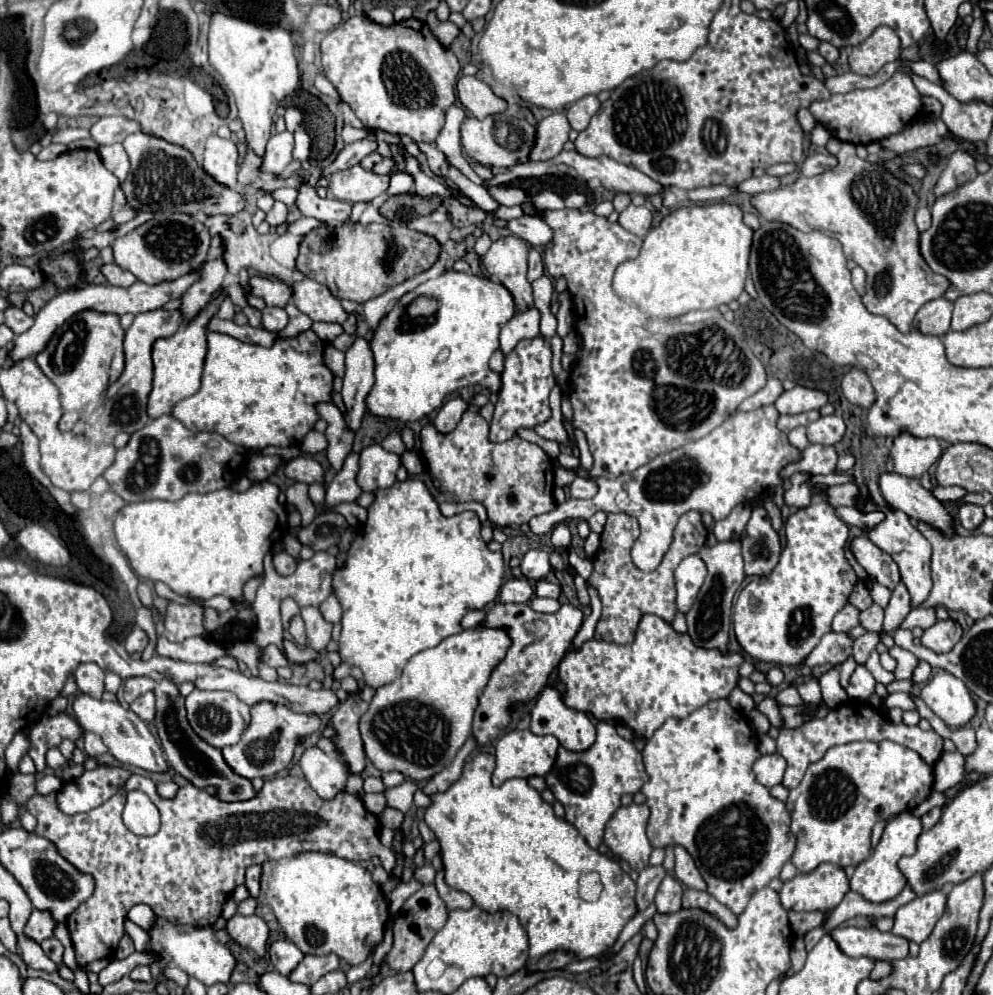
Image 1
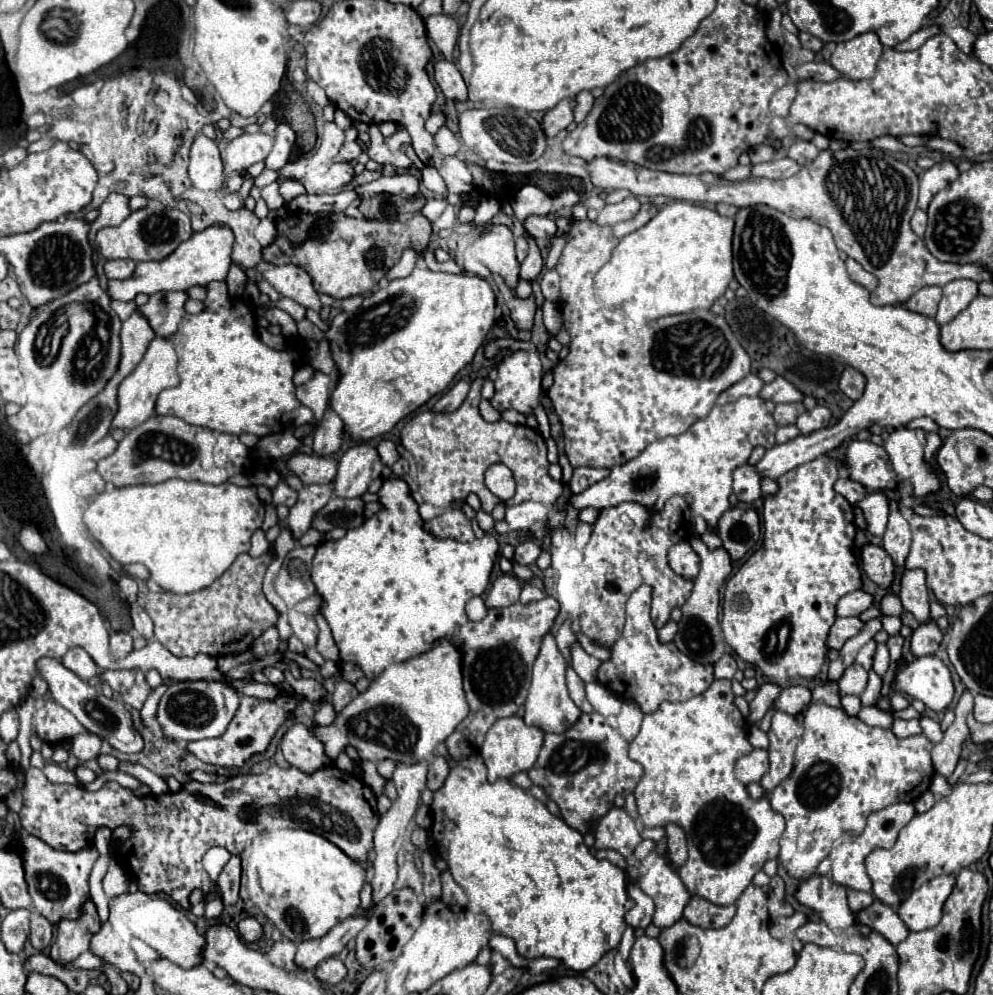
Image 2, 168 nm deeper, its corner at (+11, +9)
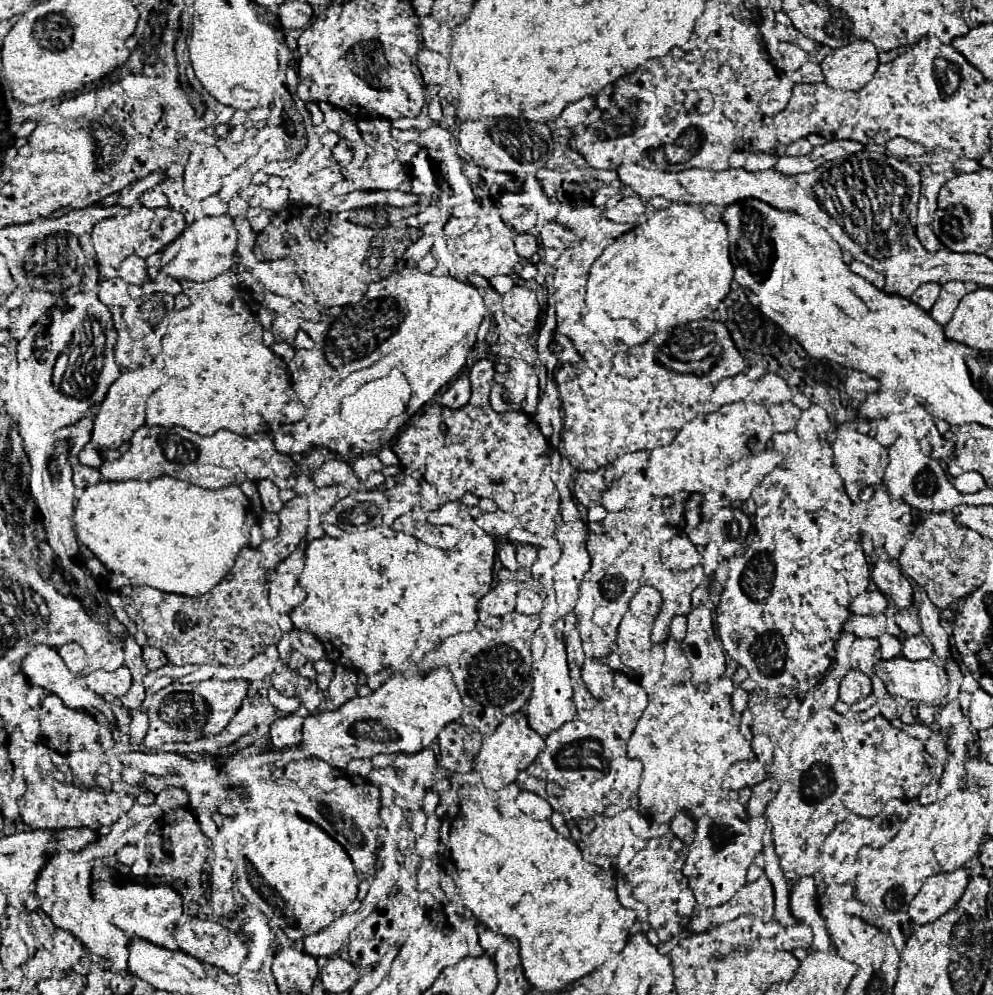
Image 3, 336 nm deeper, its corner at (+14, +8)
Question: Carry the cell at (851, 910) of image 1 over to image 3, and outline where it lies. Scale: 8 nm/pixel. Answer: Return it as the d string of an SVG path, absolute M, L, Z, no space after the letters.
M756 920L754 924L752 924L752 928L754 928L754 932L756 932L756 936L758 938L774 938L774 934L782 928L776 920L768 920L768 922L764 922L764 920Z

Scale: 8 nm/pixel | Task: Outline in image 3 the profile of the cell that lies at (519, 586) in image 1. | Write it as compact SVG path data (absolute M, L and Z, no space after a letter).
M498 582L482 600L480 610L490 616L504 616L514 610L518 586L512 582Z

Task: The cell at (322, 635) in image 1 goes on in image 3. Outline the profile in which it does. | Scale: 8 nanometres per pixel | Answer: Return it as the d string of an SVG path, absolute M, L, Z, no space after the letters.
M294 628L290 632L286 632L288 640L294 644L294 648L298 652L302 652L308 660L322 660L324 658L324 646L322 646L322 640L320 636L308 632L308 630L300 630L300 628Z

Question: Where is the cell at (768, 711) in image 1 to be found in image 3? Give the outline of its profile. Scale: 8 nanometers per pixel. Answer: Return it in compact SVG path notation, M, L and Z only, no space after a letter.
M820 708L820 712L812 712L804 726L792 736L788 744L788 758L790 766L782 778L782 786L766 806L766 820L774 850L788 880L802 876L812 878L816 874L816 856L820 854L820 844L850 814L864 818L878 816L886 800L898 798L912 802L932 782L932 768L922 742L902 730L896 730L884 716L876 716L868 722L854 722L832 708Z

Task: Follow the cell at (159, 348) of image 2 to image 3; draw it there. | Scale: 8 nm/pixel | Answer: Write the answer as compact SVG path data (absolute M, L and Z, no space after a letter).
M152 360L152 364L144 364L144 368L132 368L132 372L122 372L122 376L108 388L106 392L106 400L102 400L102 404L98 406L96 418L94 418L94 434L92 434L92 442L80 452L78 462L84 466L100 466L102 458L100 458L100 448L106 446L121 446L128 438L132 436L132 432L142 426L146 422L146 400L152 392L156 392L162 384L166 382L166 374L164 370L156 364L156 360Z

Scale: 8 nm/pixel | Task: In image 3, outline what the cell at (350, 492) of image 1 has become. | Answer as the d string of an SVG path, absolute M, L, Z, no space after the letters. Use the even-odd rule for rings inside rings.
M296 496L284 504L280 512L282 528L274 540L264 540L258 548L244 546L238 552L238 560L230 572L230 578L214 586L212 592L192 598L194 616L188 618L188 600L174 598L162 590L142 586L136 596L136 612L146 622L148 644L160 648L172 664L226 664L240 666L248 658L264 652L264 648L282 638L278 628L278 614L268 604L266 578L274 572L276 564L288 558L308 534L310 514L308 496ZM190 630L190 632L184 632Z

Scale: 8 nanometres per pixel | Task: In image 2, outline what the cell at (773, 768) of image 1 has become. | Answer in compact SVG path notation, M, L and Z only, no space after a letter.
M753 749L749 755L741 757L735 765L735 777L741 783L753 783L759 781L769 767L769 759L767 759L767 751L765 749Z

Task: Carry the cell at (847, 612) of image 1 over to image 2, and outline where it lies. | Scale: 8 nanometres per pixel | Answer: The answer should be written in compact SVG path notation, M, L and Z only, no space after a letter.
M853 591L839 599L837 603L837 617L849 617L849 615L861 615L865 609L873 605L875 597L865 591Z

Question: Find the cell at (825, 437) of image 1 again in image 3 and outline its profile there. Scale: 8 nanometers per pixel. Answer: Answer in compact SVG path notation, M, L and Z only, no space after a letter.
M814 404L812 408L808 408L808 410L802 414L802 418L800 418L798 426L796 426L796 434L798 434L804 442L808 442L808 440L814 440L816 436L822 436L822 434L828 432L830 428L832 428L832 424L830 424L830 414L828 414L828 410L822 408L822 406L818 406L818 404Z

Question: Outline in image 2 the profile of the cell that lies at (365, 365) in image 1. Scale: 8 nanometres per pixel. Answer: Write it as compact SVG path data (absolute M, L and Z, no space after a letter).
M327 409L323 421L317 425L313 433L313 453L317 457L329 457L339 451L343 441L343 421L335 415L335 411Z

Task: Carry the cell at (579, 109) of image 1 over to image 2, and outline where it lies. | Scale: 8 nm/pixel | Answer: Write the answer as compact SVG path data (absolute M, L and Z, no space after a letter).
M581 91L581 93L575 97L575 101L577 101L575 121L581 123L581 121L587 117L587 113L591 111L591 107L593 107L593 95L591 95L589 91Z

